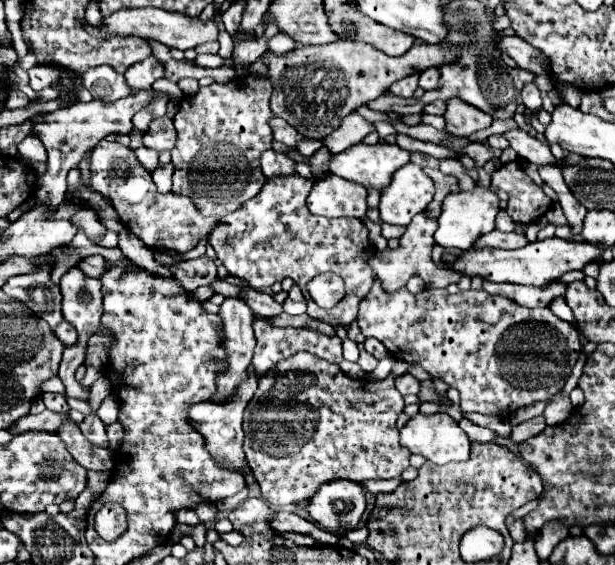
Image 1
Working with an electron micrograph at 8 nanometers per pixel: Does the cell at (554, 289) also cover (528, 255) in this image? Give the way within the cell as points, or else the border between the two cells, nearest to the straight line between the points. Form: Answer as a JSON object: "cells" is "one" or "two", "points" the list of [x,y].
{"cells":"two","points":[[548,285],[551,282],[555,282]]}

